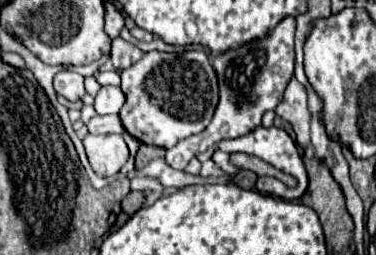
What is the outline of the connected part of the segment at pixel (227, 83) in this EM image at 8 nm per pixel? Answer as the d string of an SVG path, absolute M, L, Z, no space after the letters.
M286 17L264 39L250 41L238 49L212 57L220 87L220 103L216 113L202 133L182 139L172 149L166 149L164 161L168 165L174 165L174 169L184 169L196 153L214 147L222 139L242 137L262 125L262 115L276 109L276 105L284 99L284 89L294 75L294 25L294 17Z

